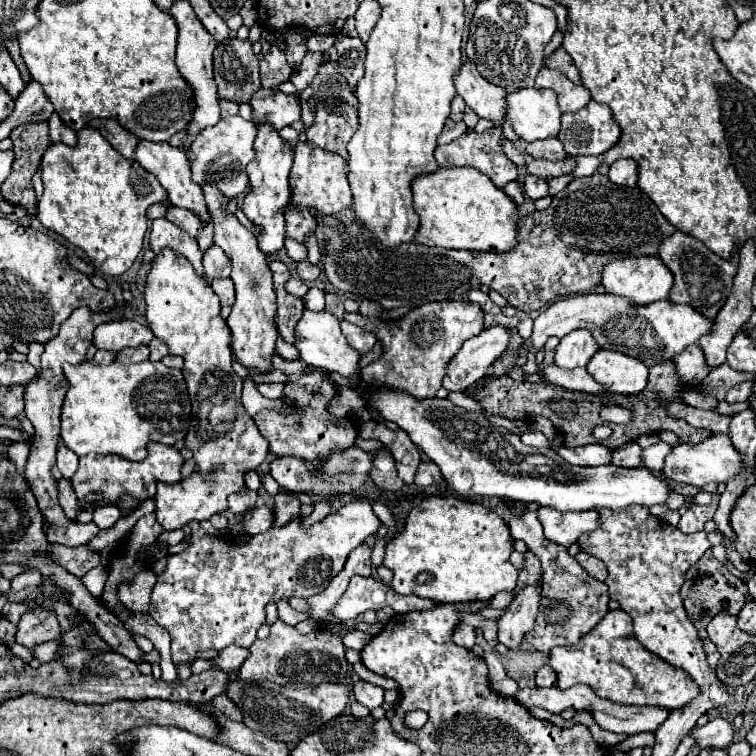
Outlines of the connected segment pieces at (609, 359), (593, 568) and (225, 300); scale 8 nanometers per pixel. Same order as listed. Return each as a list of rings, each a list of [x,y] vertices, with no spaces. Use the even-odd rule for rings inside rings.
[[[604,348],[590,358],[586,370],[612,394],[638,394],[648,384],[648,368],[640,360]]]
[[[580,552],[578,556],[576,556],[576,560],[588,570],[588,574],[590,576],[594,576],[594,578],[598,578],[598,580],[606,580],[606,576],[608,576],[608,568],[606,568],[606,564],[602,562],[602,560],[596,560],[596,556],[588,556],[588,552]]]
[[[216,278],[210,282],[212,290],[218,294],[222,306],[232,306],[234,304],[234,284],[230,278]]]

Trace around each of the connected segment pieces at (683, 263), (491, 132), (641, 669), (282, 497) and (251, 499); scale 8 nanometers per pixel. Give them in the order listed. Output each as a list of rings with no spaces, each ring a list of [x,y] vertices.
[[[676,230],[674,236],[670,236],[668,240],[664,240],[664,242],[660,244],[658,256],[664,260],[664,264],[666,264],[666,266],[672,270],[672,274],[674,274],[674,286],[672,286],[670,302],[674,302],[674,304],[690,304],[692,308],[700,310],[700,312],[706,314],[706,316],[716,316],[718,310],[724,306],[724,302],[726,302],[730,290],[732,290],[732,280],[734,280],[734,276],[736,276],[738,264],[736,264],[736,268],[734,268],[734,266],[730,264],[730,260],[722,260],[722,258],[716,256],[712,250],[708,250],[706,246],[702,248],[702,246],[704,246],[704,244],[702,244],[700,240],[696,240],[696,238],[688,236],[688,234],[684,234],[684,232],[678,232],[678,230]]]
[[[488,128],[486,132],[466,132],[464,136],[456,138],[454,142],[446,144],[446,146],[438,146],[436,148],[436,162],[442,166],[442,168],[452,168],[452,166],[474,166],[478,168],[480,172],[484,172],[498,188],[502,188],[504,184],[512,182],[518,178],[518,170],[516,170],[516,164],[512,160],[508,160],[508,156],[504,154],[502,150],[502,144],[504,144],[504,132],[502,128]]]
[[[610,610],[600,624],[588,632],[574,646],[556,646],[550,652],[550,666],[554,668],[560,690],[574,684],[588,684],[598,696],[616,704],[638,704],[638,706],[660,706],[668,710],[684,708],[696,698],[696,682],[682,668],[664,664],[660,656],[652,656],[634,636],[632,618],[624,610]]]
[[[278,492],[274,496],[274,526],[288,524],[300,516],[300,502],[290,496],[290,492]]]
[[[242,488],[240,492],[228,496],[228,502],[230,502],[230,512],[234,514],[244,514],[248,512],[250,508],[256,506],[256,500],[258,500],[258,494],[254,490],[248,490],[248,488]]]

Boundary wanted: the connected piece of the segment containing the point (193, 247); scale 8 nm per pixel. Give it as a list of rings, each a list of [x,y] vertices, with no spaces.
[[[158,218],[152,222],[152,230],[150,230],[150,250],[154,252],[154,256],[158,256],[164,248],[174,250],[176,254],[184,256],[196,270],[198,276],[206,276],[204,268],[202,268],[202,252],[196,244],[196,240],[192,236],[188,236],[188,232],[180,230],[176,224],[172,224],[166,218]]]

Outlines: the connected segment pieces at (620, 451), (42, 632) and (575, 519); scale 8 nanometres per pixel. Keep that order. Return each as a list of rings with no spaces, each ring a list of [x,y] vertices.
[[[632,445],[624,446],[612,450],[612,464],[616,466],[626,466],[626,468],[636,468],[642,466],[642,460],[632,460]]]
[[[36,608],[26,612],[20,622],[18,622],[18,632],[16,632],[16,642],[32,650],[36,644],[56,640],[60,636],[60,624],[54,616],[54,612]]]
[[[540,508],[538,520],[544,526],[544,536],[560,546],[572,546],[584,532],[592,532],[600,526],[600,514],[588,512],[556,512],[552,508]]]

